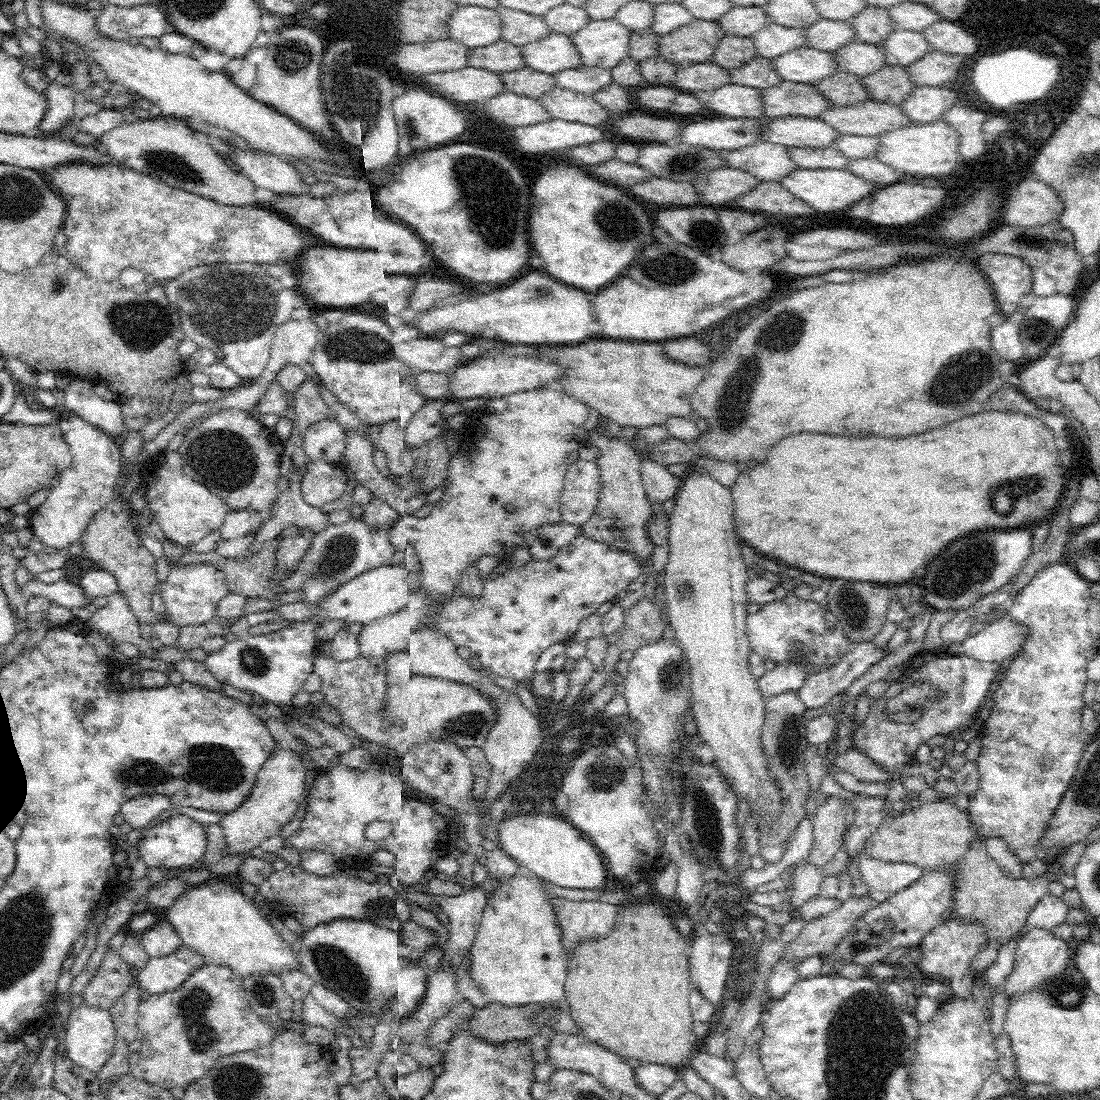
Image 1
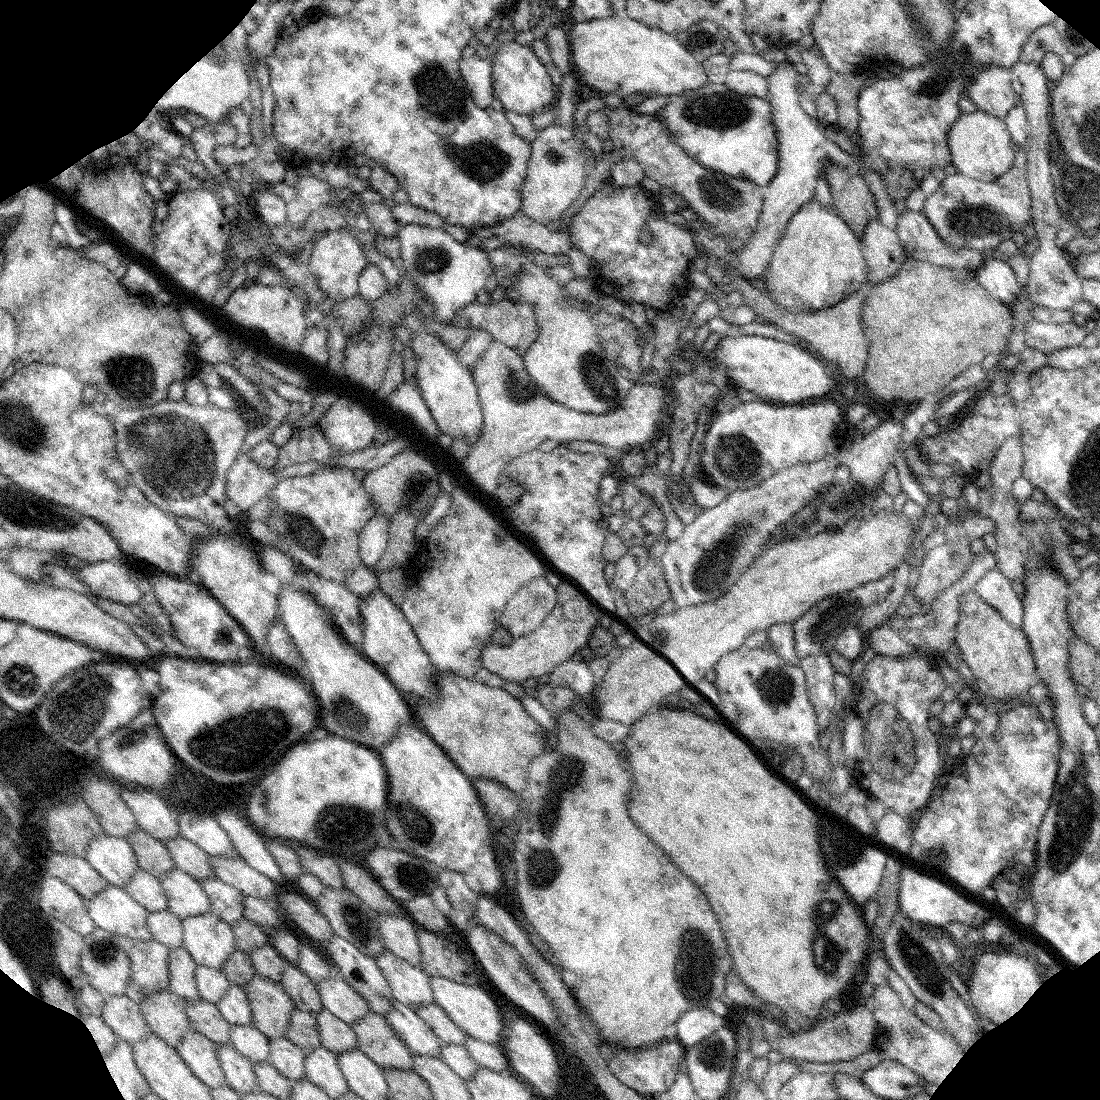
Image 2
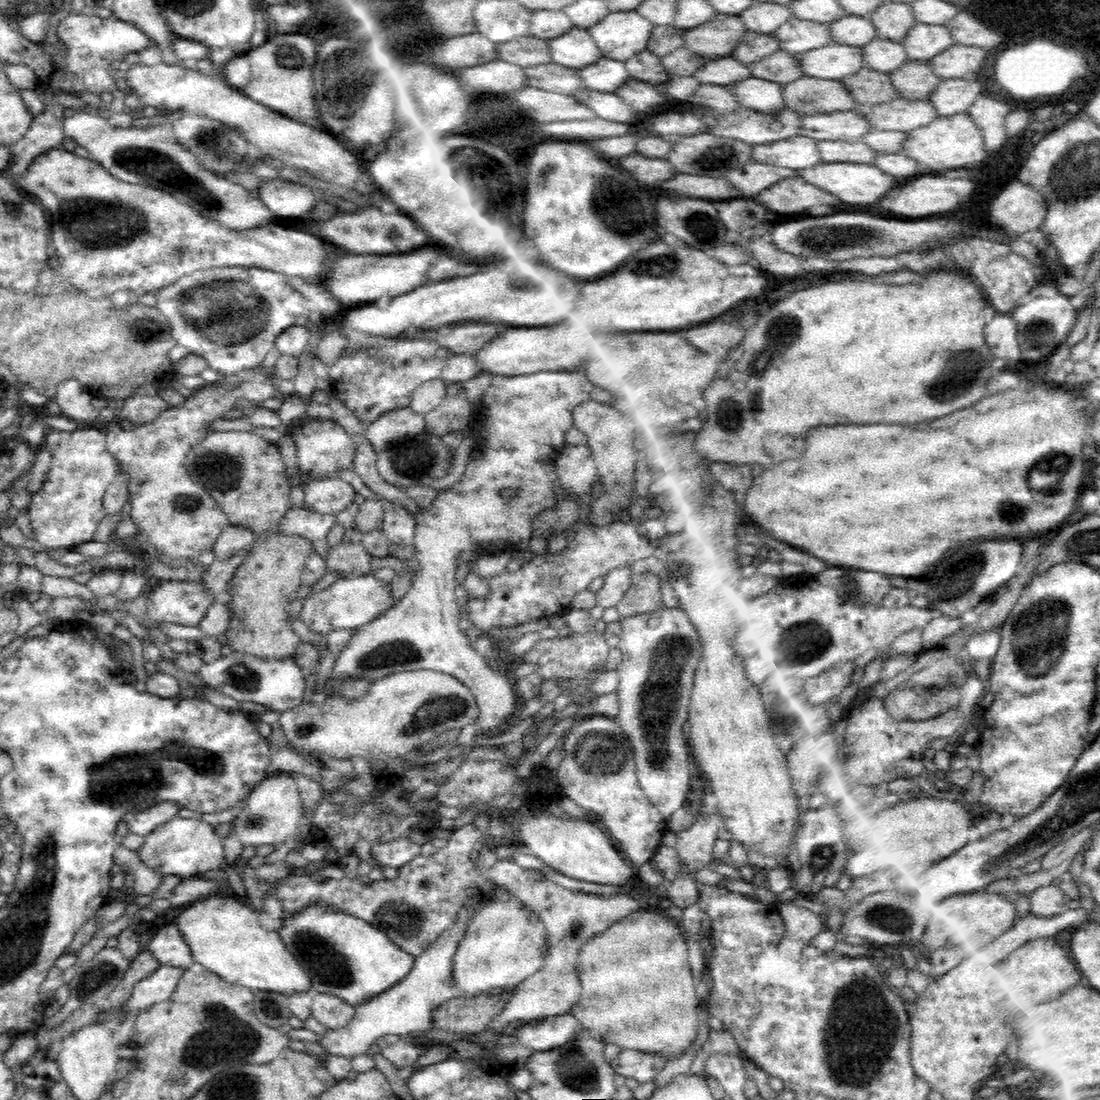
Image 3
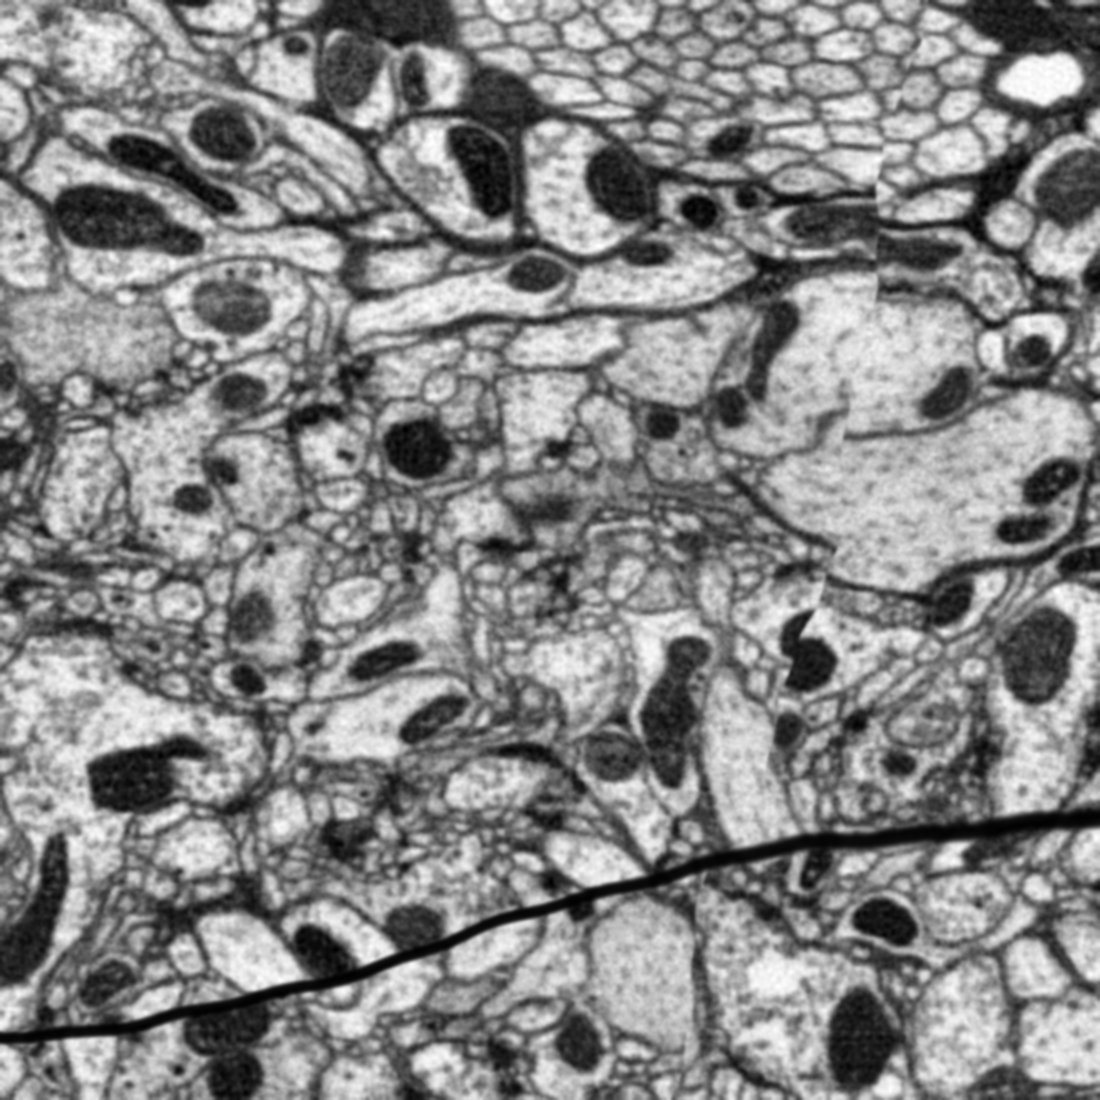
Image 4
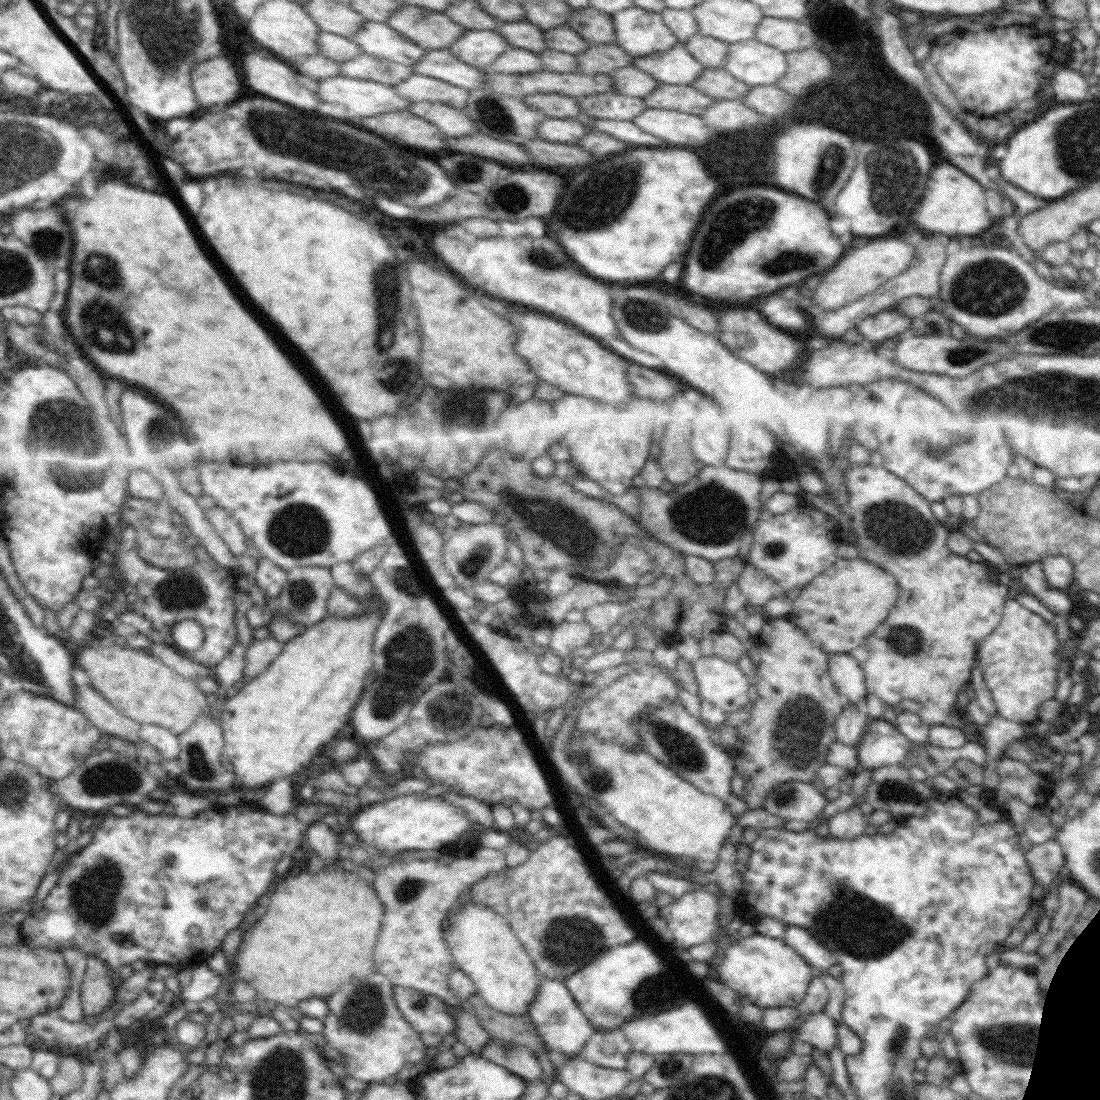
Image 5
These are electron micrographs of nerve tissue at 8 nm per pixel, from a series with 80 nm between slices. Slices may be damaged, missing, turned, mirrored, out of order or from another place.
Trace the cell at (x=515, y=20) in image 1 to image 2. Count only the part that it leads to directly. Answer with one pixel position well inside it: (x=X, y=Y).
(x=148, y=891)

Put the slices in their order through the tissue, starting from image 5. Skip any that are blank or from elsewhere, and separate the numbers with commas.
5, 4, 3, 2, 1

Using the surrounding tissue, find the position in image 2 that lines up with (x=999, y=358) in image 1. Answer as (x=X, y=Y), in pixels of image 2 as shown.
(x=706, y=1011)

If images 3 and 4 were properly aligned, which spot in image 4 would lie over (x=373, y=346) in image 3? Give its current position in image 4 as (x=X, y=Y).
(x=380, y=341)

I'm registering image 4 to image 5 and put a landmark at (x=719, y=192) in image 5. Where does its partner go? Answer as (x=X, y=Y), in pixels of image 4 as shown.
(x=507, y=136)

